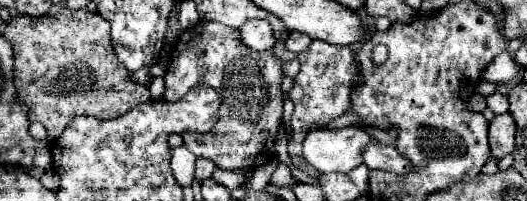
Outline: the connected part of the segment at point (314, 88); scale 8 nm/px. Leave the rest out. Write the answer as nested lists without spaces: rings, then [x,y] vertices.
[[[313,41],[303,53],[299,53],[299,63],[301,63],[301,71],[295,77],[293,89],[289,91],[289,99],[295,103],[295,111],[291,117],[289,127],[293,129],[293,137],[289,139],[289,155],[293,159],[293,167],[317,177],[319,173],[315,173],[315,169],[311,169],[311,165],[305,165],[301,159],[301,143],[303,137],[309,131],[309,125],[313,123],[327,123],[339,115],[343,115],[349,109],[349,95],[351,95],[351,81],[359,81],[357,73],[355,73],[355,57],[351,53],[349,47],[345,45],[331,45],[325,41]]]

